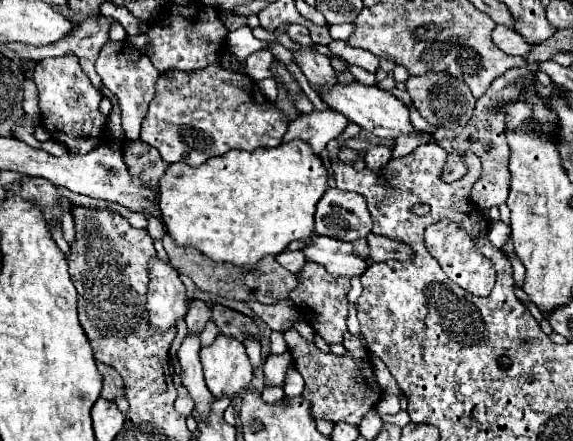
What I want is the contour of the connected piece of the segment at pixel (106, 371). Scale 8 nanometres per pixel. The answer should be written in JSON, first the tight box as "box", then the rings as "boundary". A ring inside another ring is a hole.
{"box":[98,363,124,401],"boundary":[[[98,363],[98,371],[104,377],[104,387],[102,387],[102,393],[100,395],[104,399],[108,399],[108,401],[122,397],[124,395],[124,383],[118,377],[118,373],[114,369],[110,369],[108,365],[102,365],[102,363]]]}

